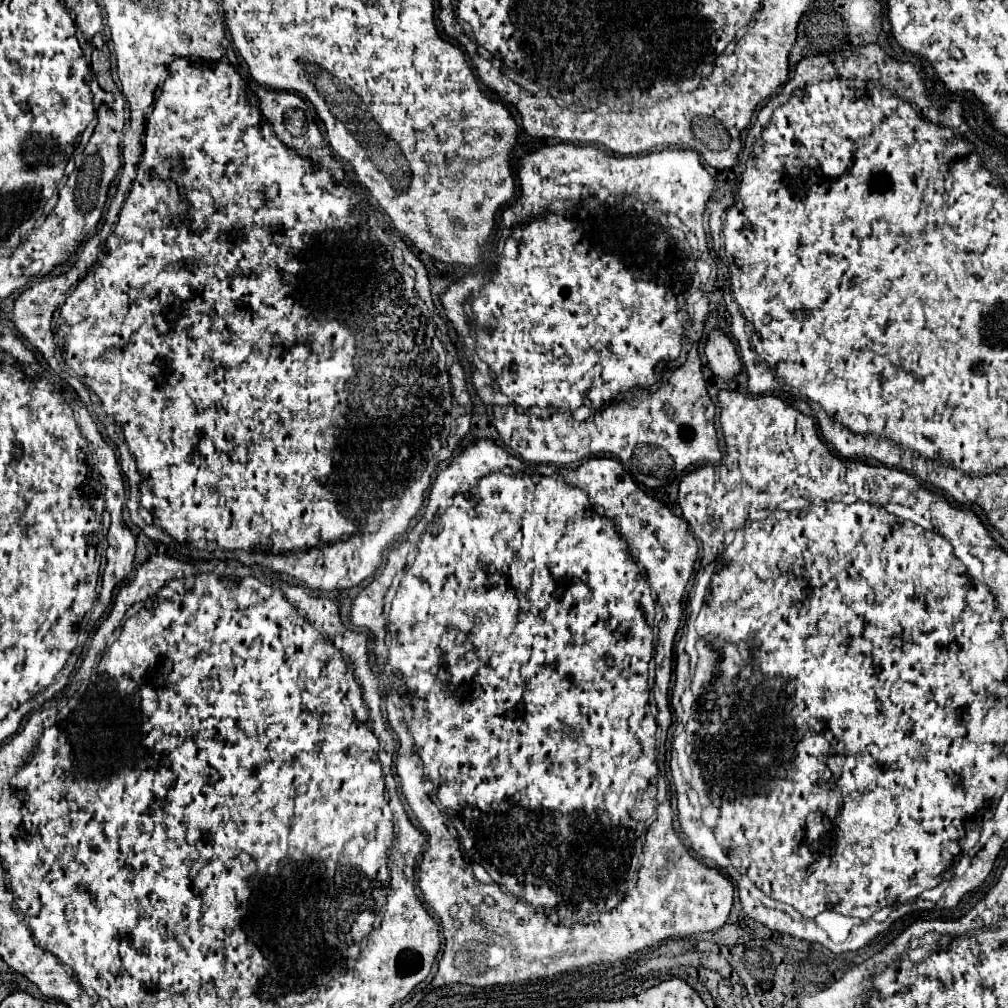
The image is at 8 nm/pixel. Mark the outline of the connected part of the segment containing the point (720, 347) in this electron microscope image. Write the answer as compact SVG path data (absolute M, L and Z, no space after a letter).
M720 330L710 332L708 342L706 342L706 358L708 358L708 366L712 374L726 382L738 378L742 372L742 362L736 354L734 344Z

